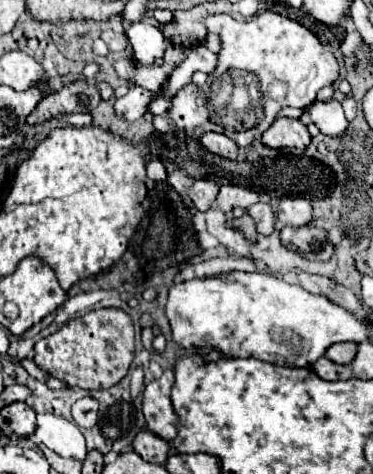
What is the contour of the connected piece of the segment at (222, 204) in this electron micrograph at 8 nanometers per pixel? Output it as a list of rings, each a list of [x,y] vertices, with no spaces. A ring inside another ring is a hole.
[[[223,185],[219,195],[217,195],[217,205],[225,213],[231,213],[235,207],[247,209],[257,201],[259,201],[257,193],[253,193],[249,189],[243,189],[243,187],[235,187],[235,185]]]

